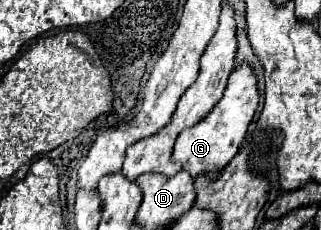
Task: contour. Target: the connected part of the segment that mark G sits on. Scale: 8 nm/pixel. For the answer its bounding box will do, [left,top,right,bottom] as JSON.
[172,65,258,179]

